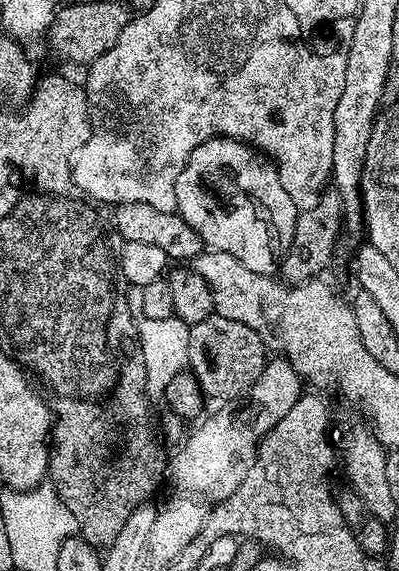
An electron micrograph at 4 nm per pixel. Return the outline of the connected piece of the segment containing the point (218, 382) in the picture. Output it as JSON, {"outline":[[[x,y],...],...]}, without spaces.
{"outline":[[[211,316],[190,327],[186,361],[194,379],[209,397],[211,394],[214,398],[241,399],[244,388],[249,388],[262,374],[268,361],[267,354],[268,349],[262,337],[236,320]]]}

